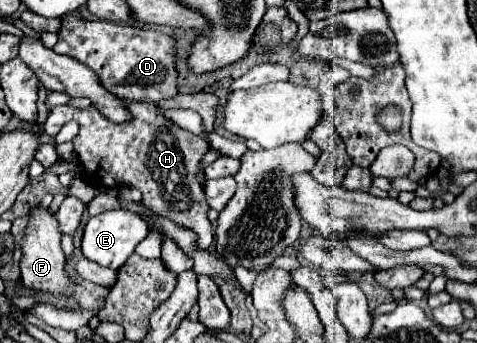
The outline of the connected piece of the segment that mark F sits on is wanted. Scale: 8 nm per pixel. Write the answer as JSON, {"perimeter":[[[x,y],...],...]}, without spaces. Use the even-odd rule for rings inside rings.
{"perimeter":[[[39,206],[35,212],[29,212],[29,222],[23,232],[23,240],[19,244],[21,254],[23,254],[21,262],[19,262],[19,270],[21,270],[21,280],[27,288],[35,288],[41,292],[51,292],[51,294],[73,288],[73,284],[69,282],[69,278],[63,272],[65,254],[63,254],[59,242],[61,242],[61,232],[59,232],[59,224],[57,224],[55,216],[43,206]]]}

